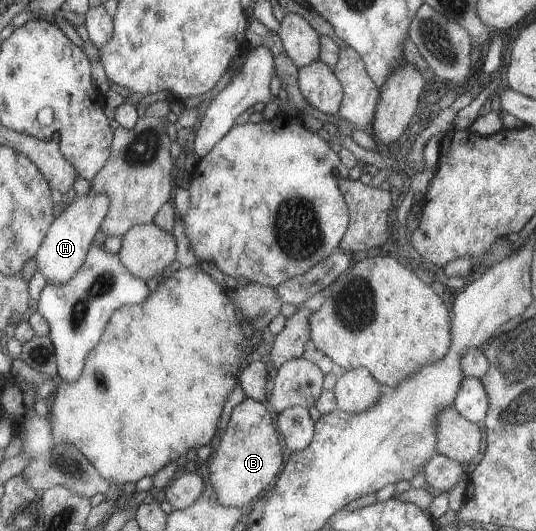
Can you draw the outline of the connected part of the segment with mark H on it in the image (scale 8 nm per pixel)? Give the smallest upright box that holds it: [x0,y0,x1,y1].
[32,190,109,285]

